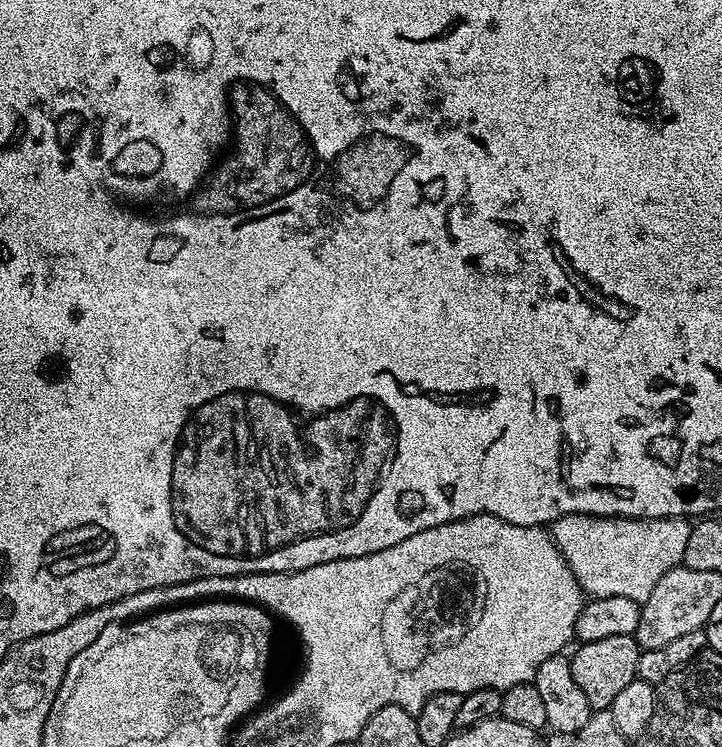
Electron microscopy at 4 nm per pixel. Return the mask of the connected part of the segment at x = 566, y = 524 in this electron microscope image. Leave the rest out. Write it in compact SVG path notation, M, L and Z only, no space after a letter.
M566 514L550 525L552 541L558 546L562 558L570 566L574 578L580 584L580 591L589 597L630 598L643 602L650 598L658 578L671 568L677 567L686 554L686 542L690 538L692 524L683 516L666 518L630 518L629 516L583 516Z

